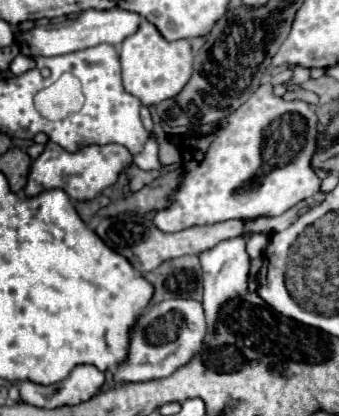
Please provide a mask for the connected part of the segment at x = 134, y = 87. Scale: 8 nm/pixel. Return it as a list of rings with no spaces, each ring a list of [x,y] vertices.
[[[142,21],[142,27],[134,35],[130,35],[120,47],[124,89],[138,97],[146,107],[172,99],[188,83],[192,75],[192,59],[194,55],[188,39],[168,41],[150,21]]]

